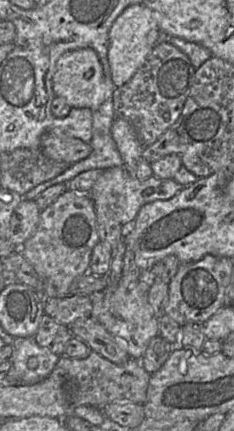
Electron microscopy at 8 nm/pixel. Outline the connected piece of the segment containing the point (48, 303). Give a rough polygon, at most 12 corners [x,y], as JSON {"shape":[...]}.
{"shape":[[90,296],[45,298],[44,313],[68,327],[92,316]]}

